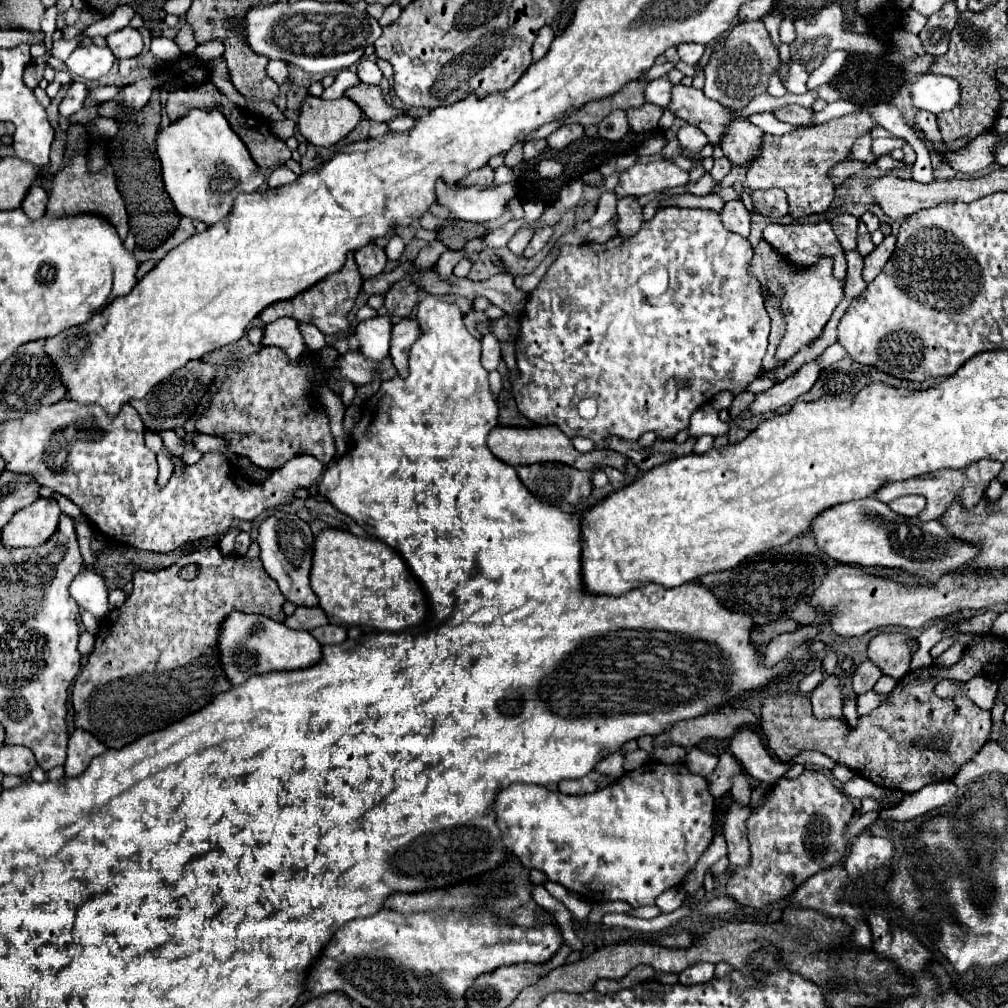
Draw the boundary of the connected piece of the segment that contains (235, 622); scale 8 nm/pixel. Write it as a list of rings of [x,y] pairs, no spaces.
[[[231,612],[225,616],[223,624],[219,626],[219,660],[227,680],[233,686],[243,684],[249,676],[267,674],[277,670],[299,670],[319,662],[321,658],[321,644],[305,630],[291,630],[281,622],[273,622],[267,616],[245,614],[245,612]]]

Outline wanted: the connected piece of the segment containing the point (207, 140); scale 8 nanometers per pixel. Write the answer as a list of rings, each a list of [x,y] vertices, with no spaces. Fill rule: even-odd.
[[[193,108],[183,120],[159,130],[157,150],[163,166],[163,180],[175,208],[181,216],[201,220],[207,226],[213,226],[231,212],[239,192],[257,192],[265,182],[249,150],[217,110],[203,112]]]

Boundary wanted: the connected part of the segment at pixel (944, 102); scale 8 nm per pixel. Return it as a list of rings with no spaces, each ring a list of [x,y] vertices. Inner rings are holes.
[[[923,74],[911,88],[911,98],[917,108],[941,114],[959,104],[961,86],[955,78],[939,74]]]

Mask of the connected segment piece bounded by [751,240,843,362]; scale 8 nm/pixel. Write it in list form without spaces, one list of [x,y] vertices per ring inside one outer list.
[[[761,240],[755,246],[755,256],[751,262],[751,274],[761,282],[763,294],[777,294],[781,292],[781,306],[783,314],[787,320],[787,332],[777,348],[775,358],[777,360],[789,360],[795,356],[803,346],[807,346],[811,340],[815,340],[827,320],[831,318],[835,306],[843,298],[843,284],[833,276],[833,260],[831,258],[821,258],[815,266],[805,268],[805,270],[793,270],[787,260],[783,260],[765,240]]]

